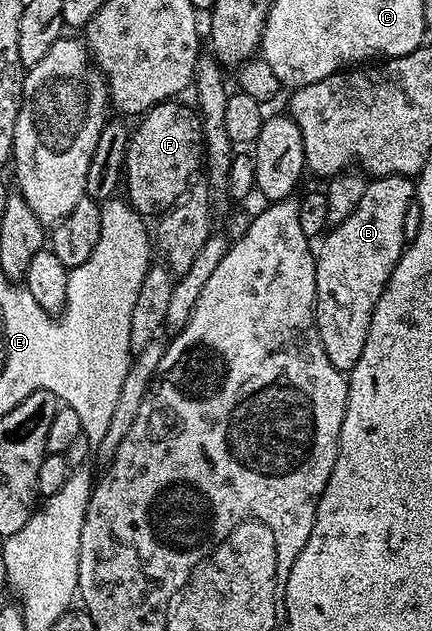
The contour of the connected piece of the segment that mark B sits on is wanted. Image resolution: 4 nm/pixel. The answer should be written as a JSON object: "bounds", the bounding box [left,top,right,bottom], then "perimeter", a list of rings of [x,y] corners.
{"bounds":[314,175,416,374],"perimeter":[[[400,175],[375,177],[367,180],[364,196],[356,211],[344,219],[344,223],[333,226],[321,238],[322,250],[316,253],[316,295],[314,296],[314,322],[320,335],[320,343],[324,343],[324,351],[332,367],[341,373],[349,374],[352,367],[360,360],[364,352],[364,339],[368,339],[368,327],[372,323],[372,311],[376,311],[376,303],[380,303],[380,295],[386,289],[388,279],[402,258],[402,251],[408,244],[406,233],[406,216],[412,213],[416,201],[416,185],[411,178]]]}

